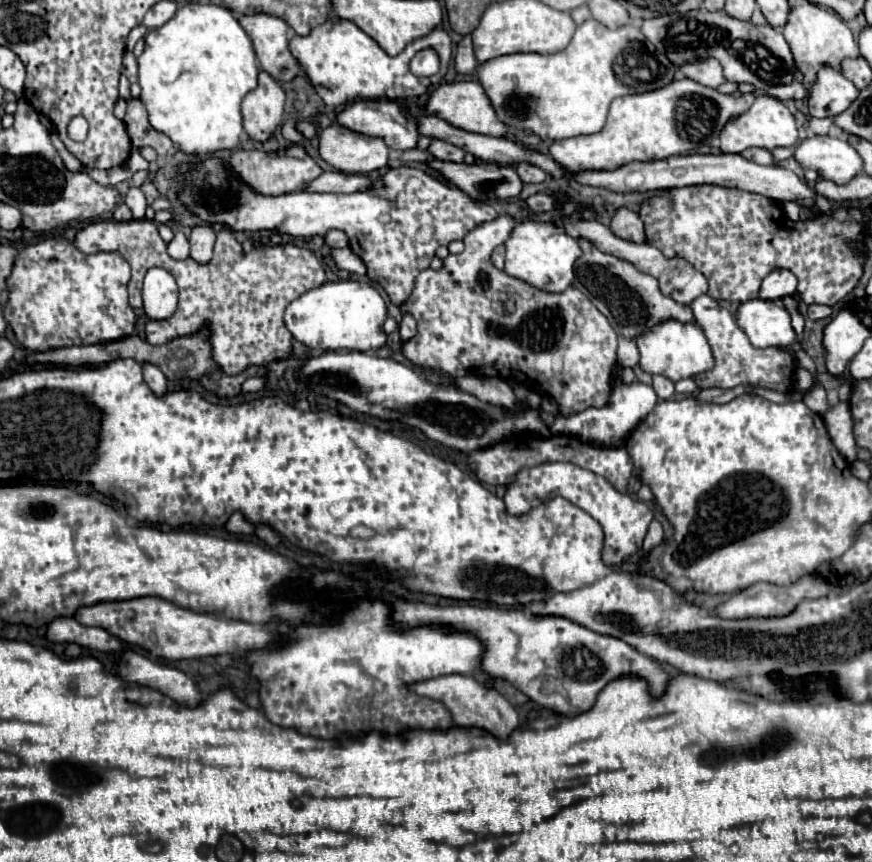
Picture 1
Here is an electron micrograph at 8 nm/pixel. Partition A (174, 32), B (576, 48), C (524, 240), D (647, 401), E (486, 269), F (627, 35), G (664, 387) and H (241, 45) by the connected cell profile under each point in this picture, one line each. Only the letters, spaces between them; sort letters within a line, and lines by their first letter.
A H
B F
C
D
E
G

